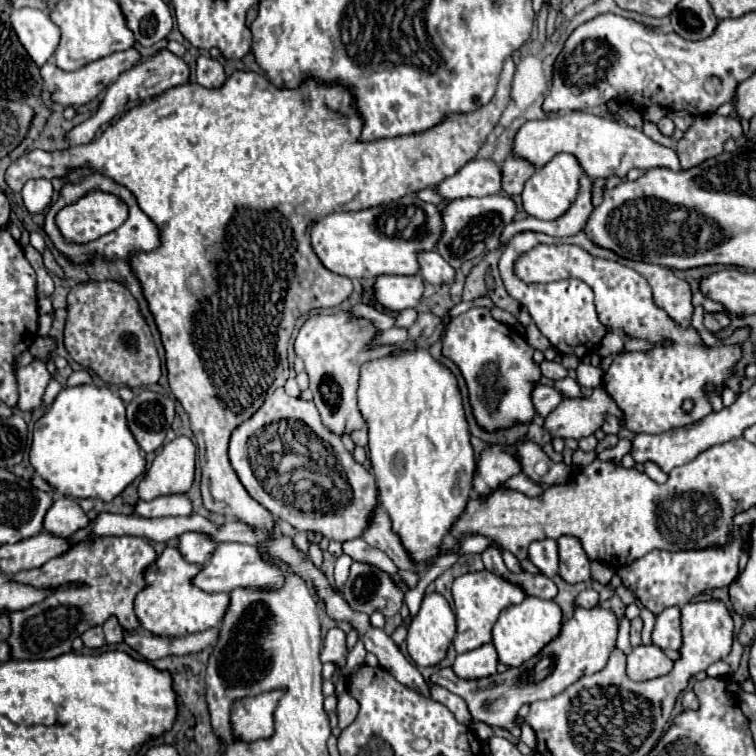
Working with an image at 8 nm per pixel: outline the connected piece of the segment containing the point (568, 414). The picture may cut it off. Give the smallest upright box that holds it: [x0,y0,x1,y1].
[543,387,621,439]

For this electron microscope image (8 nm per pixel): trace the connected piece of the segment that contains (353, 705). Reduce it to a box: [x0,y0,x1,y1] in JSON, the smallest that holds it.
[337,693,359,723]

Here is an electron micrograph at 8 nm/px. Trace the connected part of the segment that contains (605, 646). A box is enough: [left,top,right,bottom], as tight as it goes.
[431,607,619,737]

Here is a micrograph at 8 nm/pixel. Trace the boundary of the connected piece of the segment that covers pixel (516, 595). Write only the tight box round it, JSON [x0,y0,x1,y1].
[453,571,525,653]

